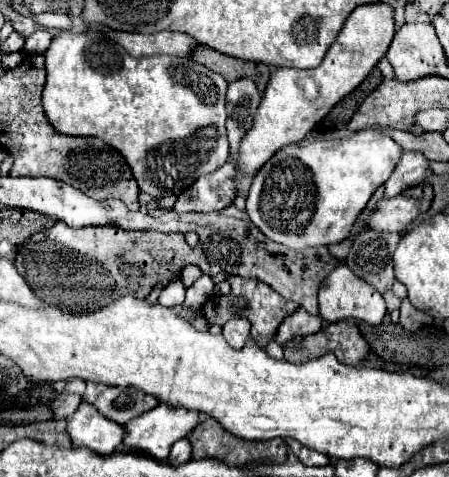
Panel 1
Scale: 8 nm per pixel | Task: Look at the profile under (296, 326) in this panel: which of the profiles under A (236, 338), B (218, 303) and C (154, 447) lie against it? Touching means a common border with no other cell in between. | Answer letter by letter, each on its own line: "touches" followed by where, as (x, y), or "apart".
A: apart
B: touches (282, 320)
C: apart

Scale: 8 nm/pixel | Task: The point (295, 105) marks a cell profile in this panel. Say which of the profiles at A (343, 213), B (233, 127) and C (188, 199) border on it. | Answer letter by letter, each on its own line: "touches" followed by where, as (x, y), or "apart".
A: touches (272, 156)
B: touches (249, 128)
C: touches (234, 166)

